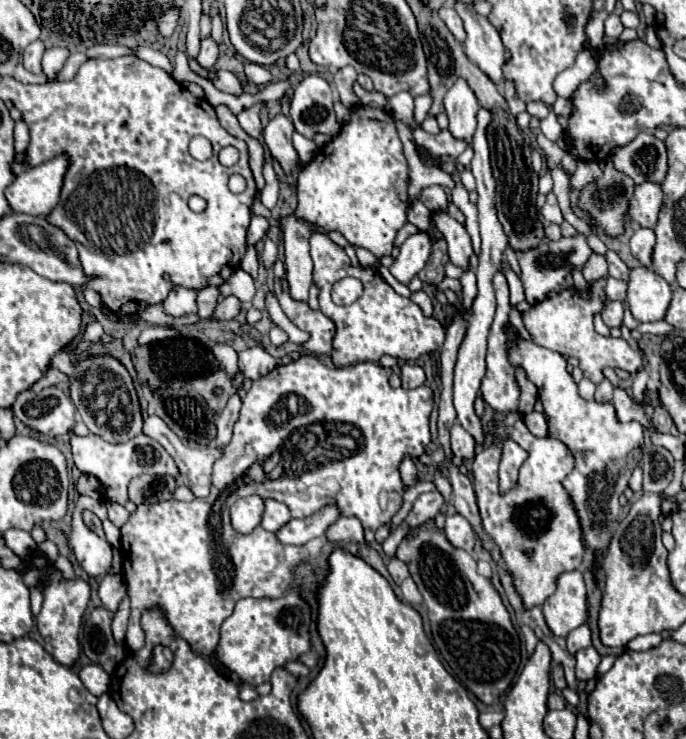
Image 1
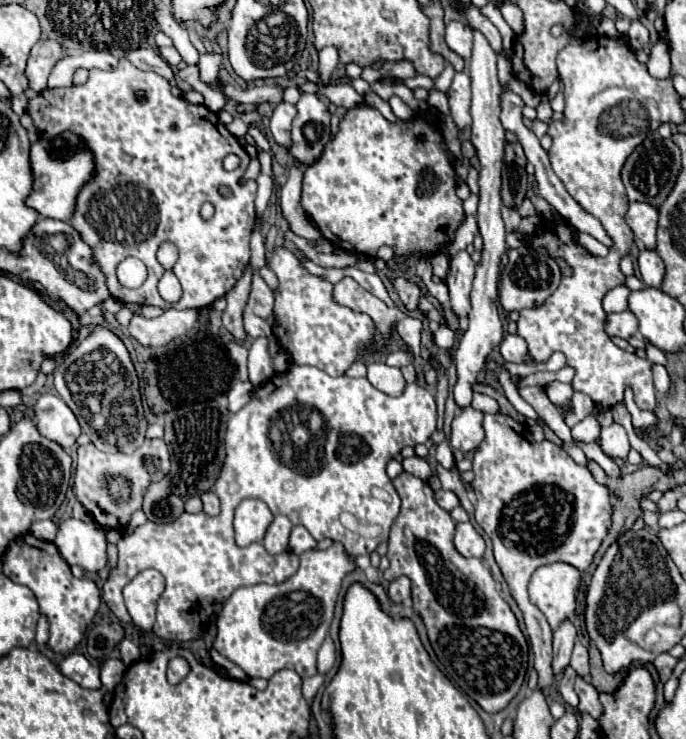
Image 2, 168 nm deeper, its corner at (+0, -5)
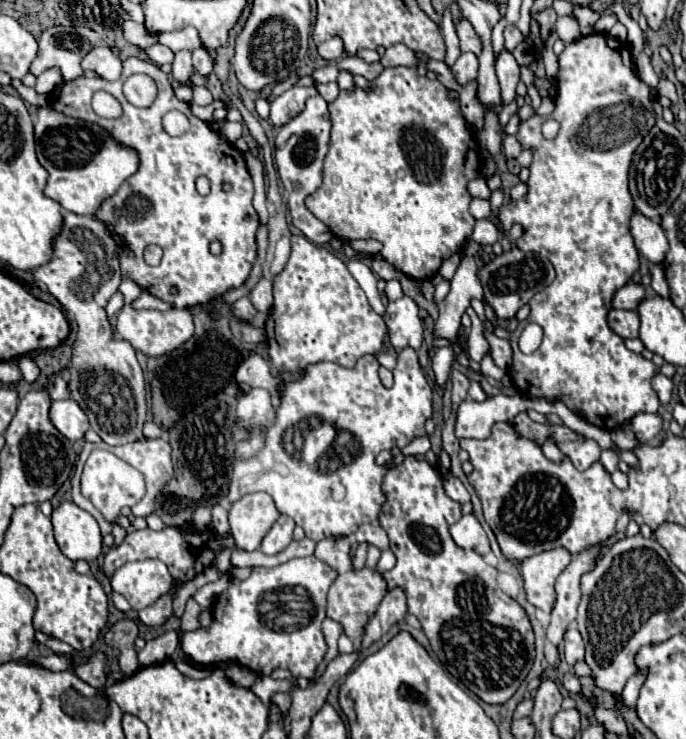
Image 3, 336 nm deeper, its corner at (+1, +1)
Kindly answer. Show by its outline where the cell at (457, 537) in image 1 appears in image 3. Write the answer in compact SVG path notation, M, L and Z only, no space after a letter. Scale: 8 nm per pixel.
M463 515L457 523L453 523L451 537L463 549L473 549L479 555L489 553L487 535L485 535L481 523L475 519L475 515Z

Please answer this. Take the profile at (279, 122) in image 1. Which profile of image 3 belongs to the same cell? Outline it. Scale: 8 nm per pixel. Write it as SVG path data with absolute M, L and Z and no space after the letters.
M291 87L289 91L285 91L283 95L279 95L273 103L271 103L271 123L275 127L281 127L283 123L289 123L295 115L299 115L299 111L303 111L307 97L315 95L313 87Z

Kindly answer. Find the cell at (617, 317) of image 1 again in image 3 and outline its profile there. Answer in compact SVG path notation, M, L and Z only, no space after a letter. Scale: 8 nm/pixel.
M611 309L609 315L607 315L607 321L609 321L609 327L623 339L639 335L639 315L637 315L637 311Z

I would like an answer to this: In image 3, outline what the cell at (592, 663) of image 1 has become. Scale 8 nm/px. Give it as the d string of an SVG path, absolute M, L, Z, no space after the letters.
M571 625L565 633L565 641L563 641L563 655L565 655L565 661L569 665L575 665L577 661L583 661L585 659L585 647L583 647L583 639L577 631L575 625Z

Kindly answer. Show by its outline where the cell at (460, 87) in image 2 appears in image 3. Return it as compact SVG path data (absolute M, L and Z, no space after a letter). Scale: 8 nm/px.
M461 53L457 63L451 67L459 85L469 85L477 77L477 57L473 53Z

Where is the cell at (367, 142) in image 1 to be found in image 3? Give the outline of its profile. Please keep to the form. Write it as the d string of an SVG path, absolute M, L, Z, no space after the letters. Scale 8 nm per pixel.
M411 67L383 69L383 73L377 79L373 79L371 85L373 85L371 93L365 93L363 89L355 89L353 93L341 91L339 97L333 103L329 103L333 129L331 129L329 153L325 155L325 161L323 161L323 185L305 199L305 205L339 239L345 239L345 241L377 239L379 243L383 243L381 255L383 255L385 261L389 261L395 269L403 271L411 279L423 281L423 279L433 277L433 273L437 273L437 269L441 267L443 259L447 259L451 253L459 251L465 245L465 241L471 235L471 231L473 231L475 217L469 213L471 197L469 197L469 191L467 191L467 183L471 179L475 179L477 169L479 169L479 159L467 159L467 153L471 149L475 149L475 139L471 137L471 133L467 129L467 123L465 123L465 119L463 119L463 115L459 111L459 103L451 101L447 97L447 87L443 87L439 81L431 81L427 77L419 77L417 69L411 69Z

